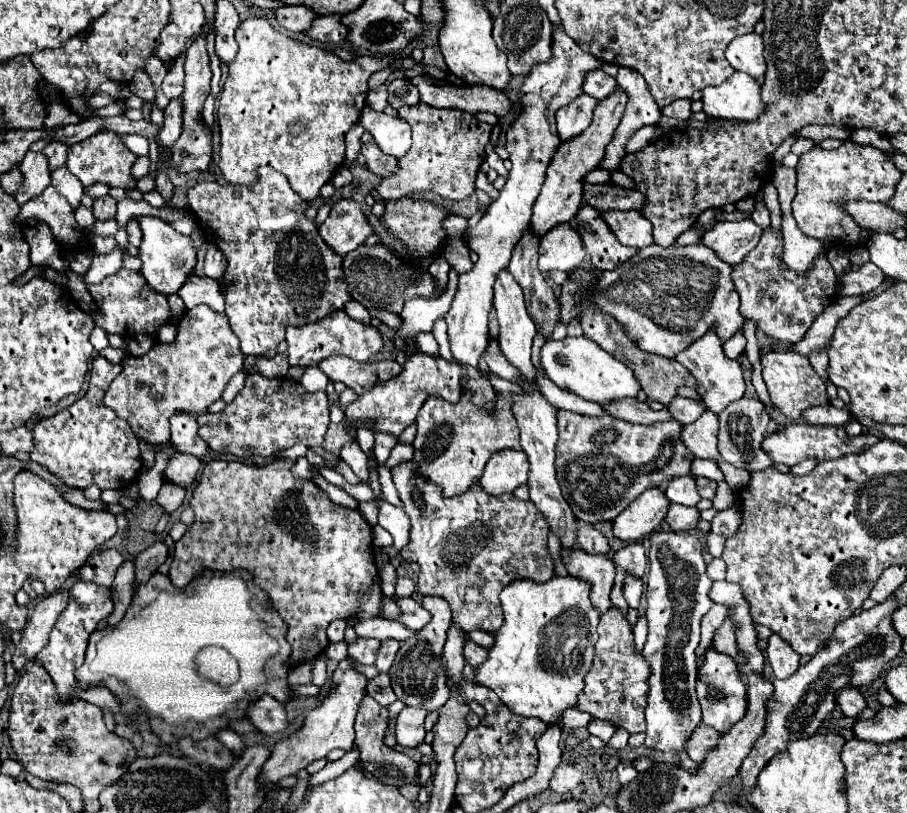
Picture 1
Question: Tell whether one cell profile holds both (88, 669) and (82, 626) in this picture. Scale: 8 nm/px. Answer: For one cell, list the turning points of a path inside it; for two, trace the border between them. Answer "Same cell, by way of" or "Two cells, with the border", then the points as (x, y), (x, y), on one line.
Two cells, with the border (78, 685), (78, 679), (76, 679), (75, 671), (84, 664), (88, 640), (95, 630), (97, 630), (102, 625), (105, 624)

